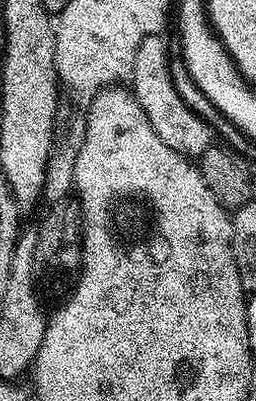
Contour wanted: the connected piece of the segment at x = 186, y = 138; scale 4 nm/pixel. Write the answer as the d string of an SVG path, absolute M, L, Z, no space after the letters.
M162 35L147 36L137 46L137 54L131 63L129 88L145 118L149 118L149 126L153 126L157 138L161 138L169 150L177 150L188 158L197 158L205 149L212 147L213 133L205 121L185 106L181 94L177 94L177 86L173 86L173 78L169 74L169 45L163 39Z

